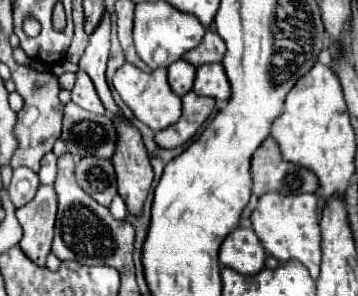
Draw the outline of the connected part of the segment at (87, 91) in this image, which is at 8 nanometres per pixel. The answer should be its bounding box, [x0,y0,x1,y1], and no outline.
[71,71,105,113]

